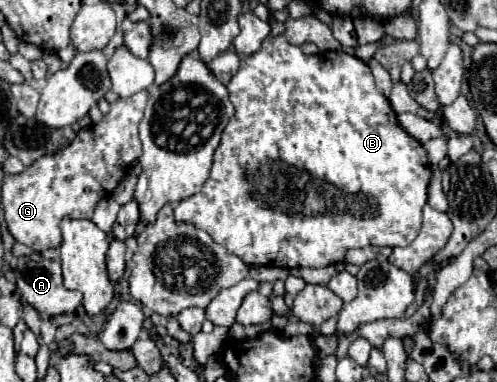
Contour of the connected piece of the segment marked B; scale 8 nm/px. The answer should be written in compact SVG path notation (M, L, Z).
M282 34L268 36L262 42L262 48L250 56L240 58L240 68L226 84L230 102L236 112L230 118L228 126L222 132L220 146L214 152L210 178L204 182L202 190L174 206L174 218L178 222L192 222L196 228L206 230L218 244L222 244L230 254L242 258L244 264L256 266L278 266L278 268L326 268L330 264L344 262L346 250L350 248L366 248L366 246L408 246L420 232L422 226L422 208L428 200L428 180L430 180L430 164L426 158L426 150L418 140L408 136L396 122L396 112L390 102L380 94L370 74L370 68L360 58L346 52L320 52L314 56L306 56L298 46L292 46Z

